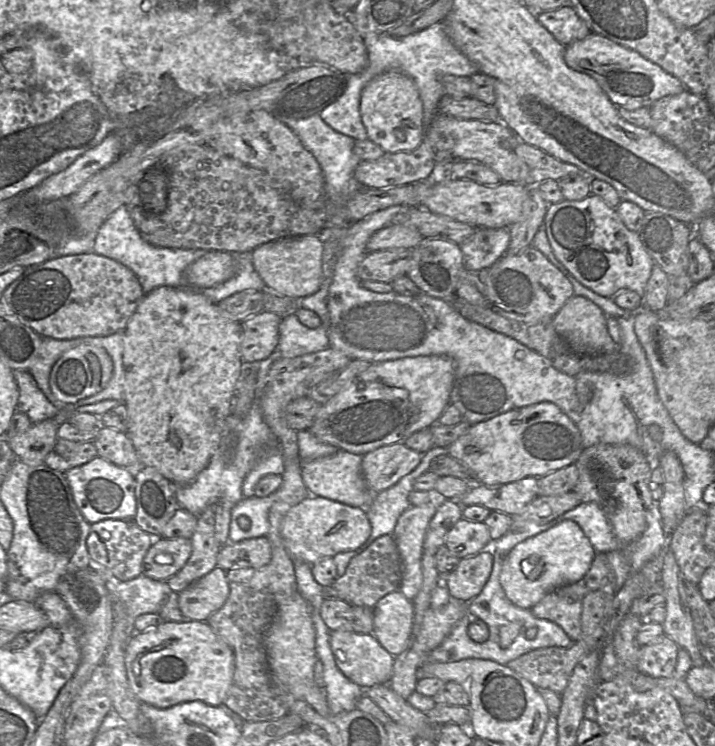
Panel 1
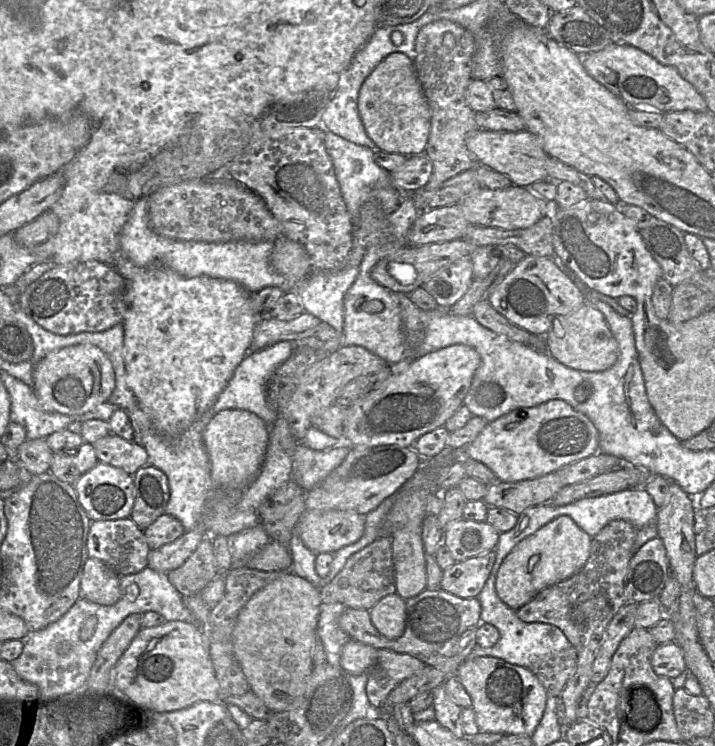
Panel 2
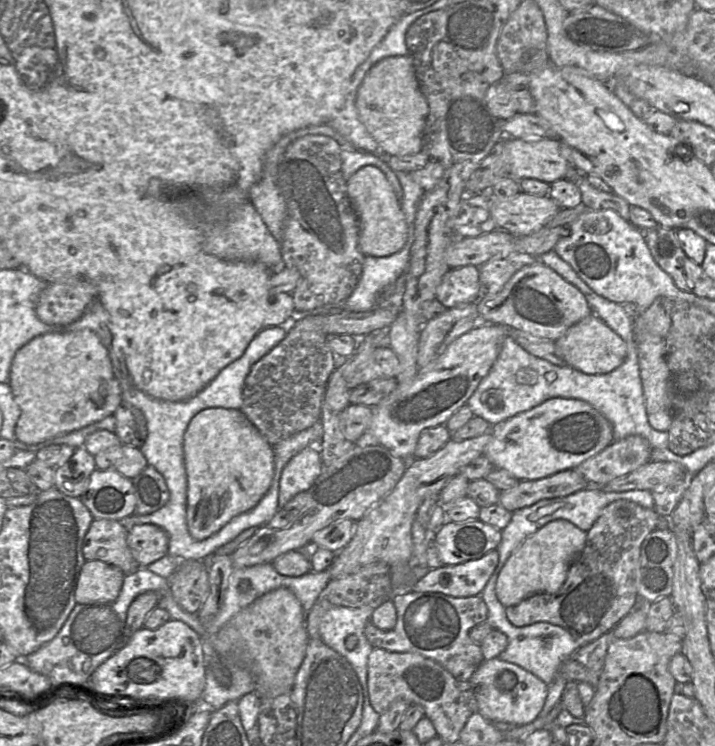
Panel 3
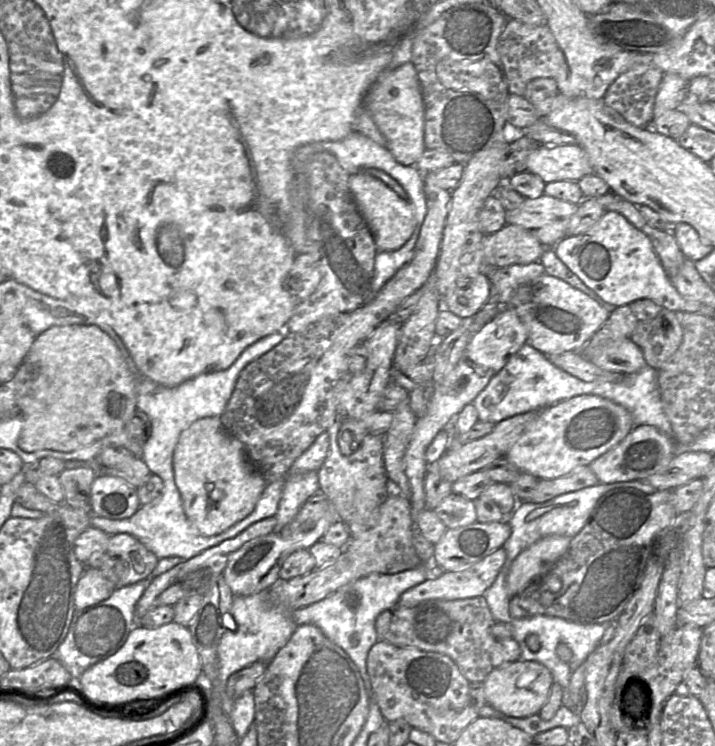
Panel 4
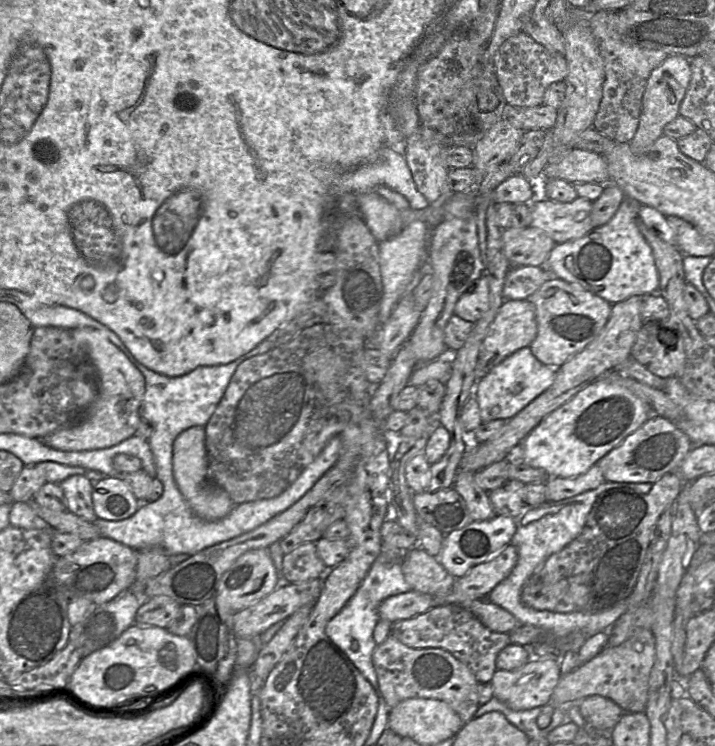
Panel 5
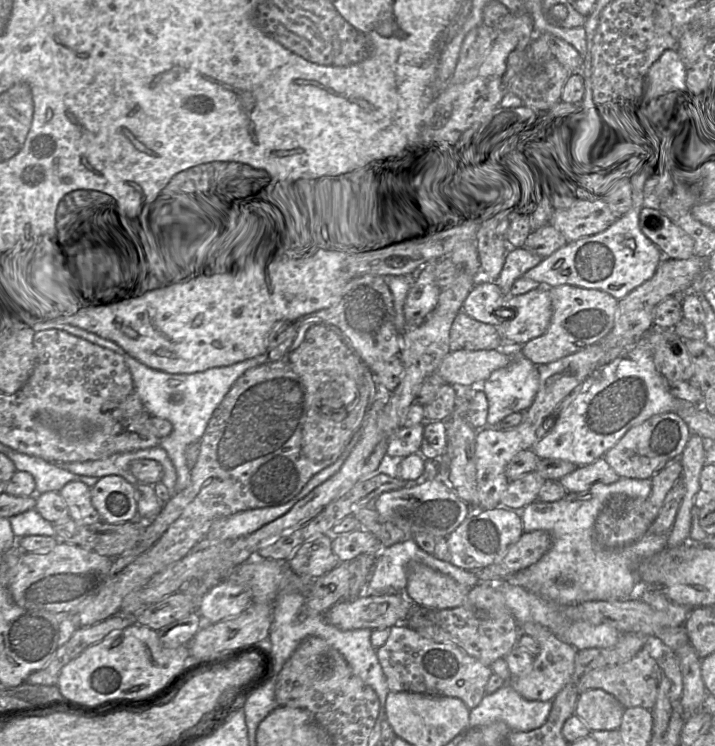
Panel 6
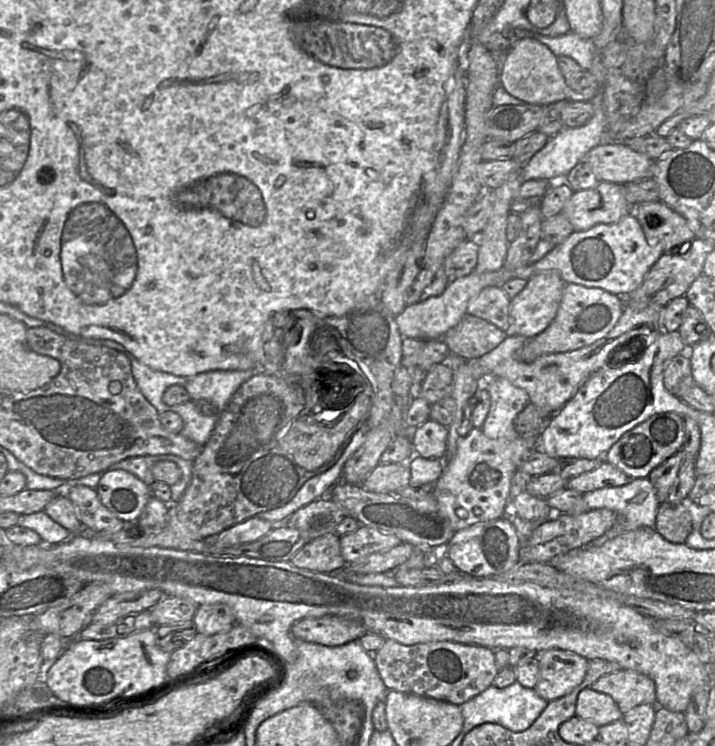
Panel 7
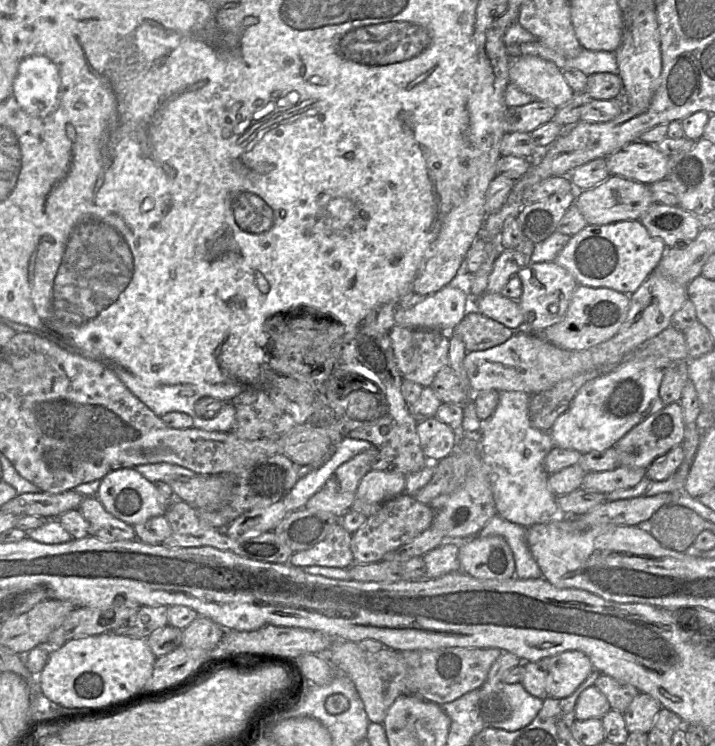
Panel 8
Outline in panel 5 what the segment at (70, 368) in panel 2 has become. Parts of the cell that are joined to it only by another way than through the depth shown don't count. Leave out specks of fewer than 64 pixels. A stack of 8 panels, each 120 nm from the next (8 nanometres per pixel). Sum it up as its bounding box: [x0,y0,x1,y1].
[40,327,145,451]

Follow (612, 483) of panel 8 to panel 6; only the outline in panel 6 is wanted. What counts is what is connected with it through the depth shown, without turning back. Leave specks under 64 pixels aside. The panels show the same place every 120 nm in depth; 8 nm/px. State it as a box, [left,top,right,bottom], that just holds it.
[558,458,620,493]

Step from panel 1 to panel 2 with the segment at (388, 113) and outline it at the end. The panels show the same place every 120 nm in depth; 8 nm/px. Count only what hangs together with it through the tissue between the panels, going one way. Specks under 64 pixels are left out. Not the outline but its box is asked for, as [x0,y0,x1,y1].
[358,54,431,156]

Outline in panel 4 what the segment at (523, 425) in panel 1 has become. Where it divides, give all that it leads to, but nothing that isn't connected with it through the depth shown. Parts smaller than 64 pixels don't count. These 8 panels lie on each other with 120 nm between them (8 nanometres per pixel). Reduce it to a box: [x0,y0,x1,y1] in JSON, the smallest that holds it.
[505,395,634,479]

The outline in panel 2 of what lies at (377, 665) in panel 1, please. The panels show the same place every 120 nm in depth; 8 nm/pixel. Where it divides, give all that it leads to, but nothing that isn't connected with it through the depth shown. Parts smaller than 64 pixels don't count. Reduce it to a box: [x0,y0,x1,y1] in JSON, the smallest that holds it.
[340,639,378,675]

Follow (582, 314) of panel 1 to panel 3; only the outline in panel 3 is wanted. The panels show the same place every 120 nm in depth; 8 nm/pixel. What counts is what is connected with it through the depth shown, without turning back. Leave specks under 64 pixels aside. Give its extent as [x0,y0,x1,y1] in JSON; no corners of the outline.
[554,313,627,375]

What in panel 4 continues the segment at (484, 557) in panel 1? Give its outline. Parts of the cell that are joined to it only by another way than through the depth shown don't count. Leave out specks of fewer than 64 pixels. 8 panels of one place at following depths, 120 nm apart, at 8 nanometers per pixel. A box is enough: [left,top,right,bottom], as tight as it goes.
[397,546,506,608]

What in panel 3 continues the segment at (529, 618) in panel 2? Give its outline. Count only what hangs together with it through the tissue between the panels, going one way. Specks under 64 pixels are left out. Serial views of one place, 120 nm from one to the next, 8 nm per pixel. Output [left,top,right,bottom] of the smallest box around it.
[506,499,658,647]

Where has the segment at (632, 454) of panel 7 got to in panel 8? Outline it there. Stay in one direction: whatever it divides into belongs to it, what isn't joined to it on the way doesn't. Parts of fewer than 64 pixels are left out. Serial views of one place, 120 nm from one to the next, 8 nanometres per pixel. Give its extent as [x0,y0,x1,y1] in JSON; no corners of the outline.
[613,402,685,469]

